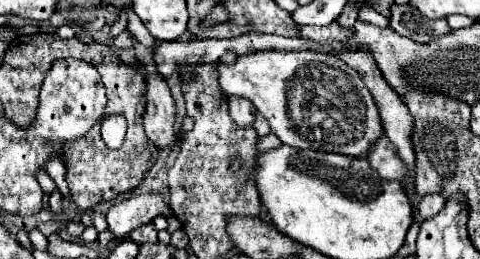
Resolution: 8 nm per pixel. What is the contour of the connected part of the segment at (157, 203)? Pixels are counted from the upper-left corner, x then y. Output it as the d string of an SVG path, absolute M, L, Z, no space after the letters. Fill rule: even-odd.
M149 193L149 195L131 197L111 207L107 213L107 223L109 223L109 231L115 237L123 237L133 229L151 223L157 215L169 217L171 209L161 193Z

